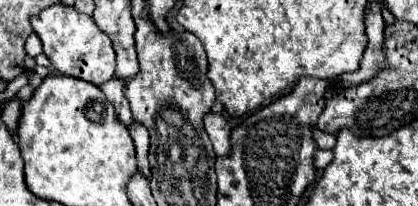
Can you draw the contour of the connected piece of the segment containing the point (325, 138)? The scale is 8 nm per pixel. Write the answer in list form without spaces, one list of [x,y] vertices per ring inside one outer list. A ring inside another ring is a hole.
[[[314,127],[314,141],[318,145],[318,149],[332,149],[336,143],[336,135],[334,133],[324,133],[318,127]]]

